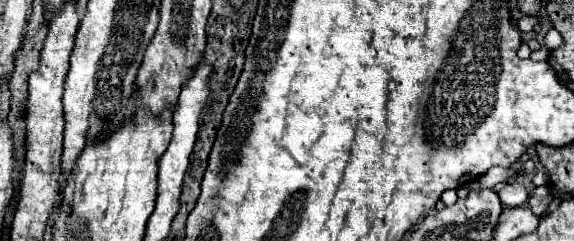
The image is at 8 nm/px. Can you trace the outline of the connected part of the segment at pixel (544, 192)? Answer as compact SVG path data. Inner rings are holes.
M549 185L540 186L533 190L527 203L532 212L540 217L547 210L553 198Z

